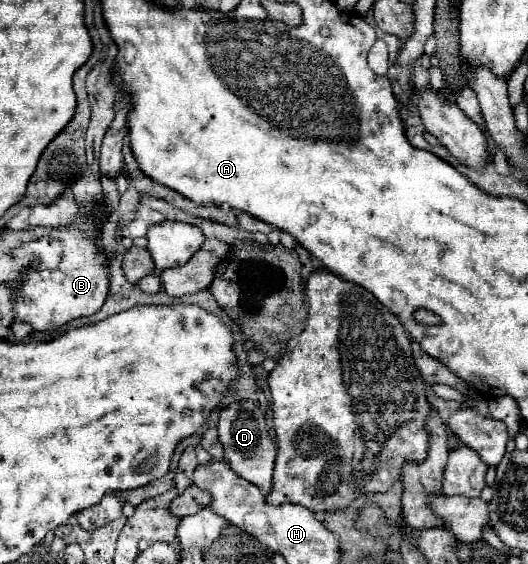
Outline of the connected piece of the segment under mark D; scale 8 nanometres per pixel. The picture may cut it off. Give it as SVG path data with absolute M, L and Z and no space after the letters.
M241 400L241 402L231 402L229 406L221 408L217 430L219 430L219 440L223 444L223 450L225 450L225 460L231 464L231 468L237 474L241 474L241 478L253 482L265 494L269 494L273 488L273 466L275 466L277 446L271 438L265 412L259 410L259 404L253 400Z

